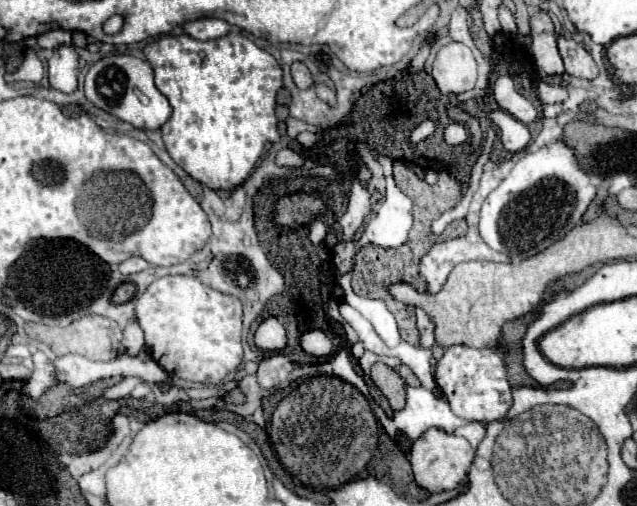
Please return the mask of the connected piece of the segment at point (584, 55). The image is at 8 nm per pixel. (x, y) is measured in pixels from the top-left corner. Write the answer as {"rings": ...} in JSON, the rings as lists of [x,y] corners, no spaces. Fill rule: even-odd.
{"rings":[[[557,35],[557,45],[559,45],[559,53],[563,57],[565,63],[565,71],[571,77],[579,77],[579,79],[593,79],[597,75],[597,65],[591,59],[589,51],[585,51],[585,47],[573,39],[561,37]]]}

